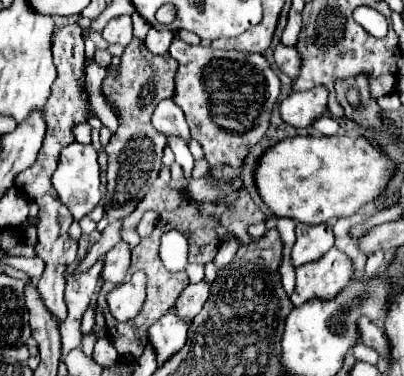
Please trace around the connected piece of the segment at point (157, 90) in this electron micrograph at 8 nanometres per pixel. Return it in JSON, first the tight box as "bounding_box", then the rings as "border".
{"bounding_box":[102,37,178,221],"border":[[[138,37],[124,49],[118,67],[106,67],[106,77],[102,83],[102,93],[112,99],[120,111],[120,127],[112,135],[108,153],[108,183],[106,183],[106,217],[110,221],[128,217],[148,189],[154,185],[158,171],[162,169],[162,149],[166,147],[166,137],[158,133],[150,117],[162,99],[174,95],[174,75],[178,63],[170,55],[154,55],[148,51],[146,43]]]}

